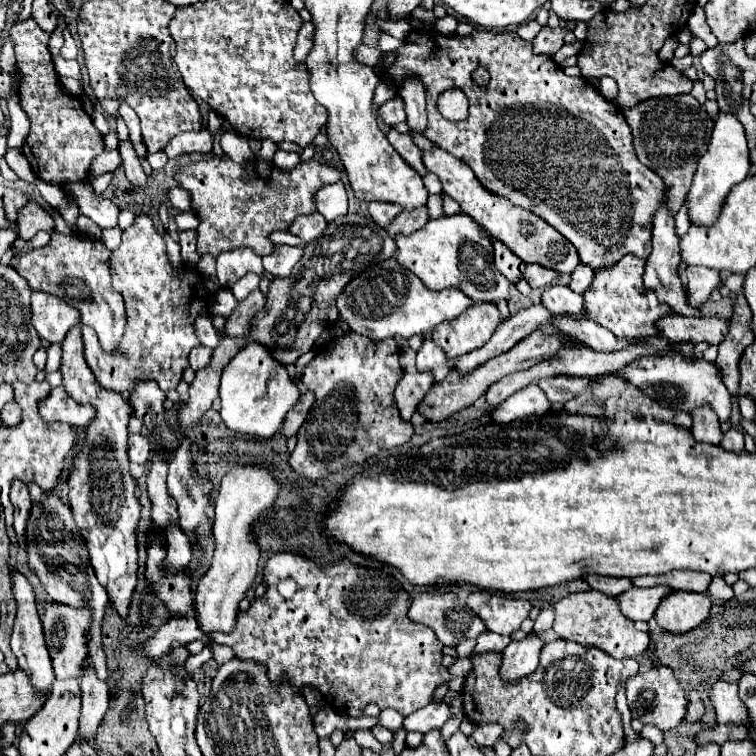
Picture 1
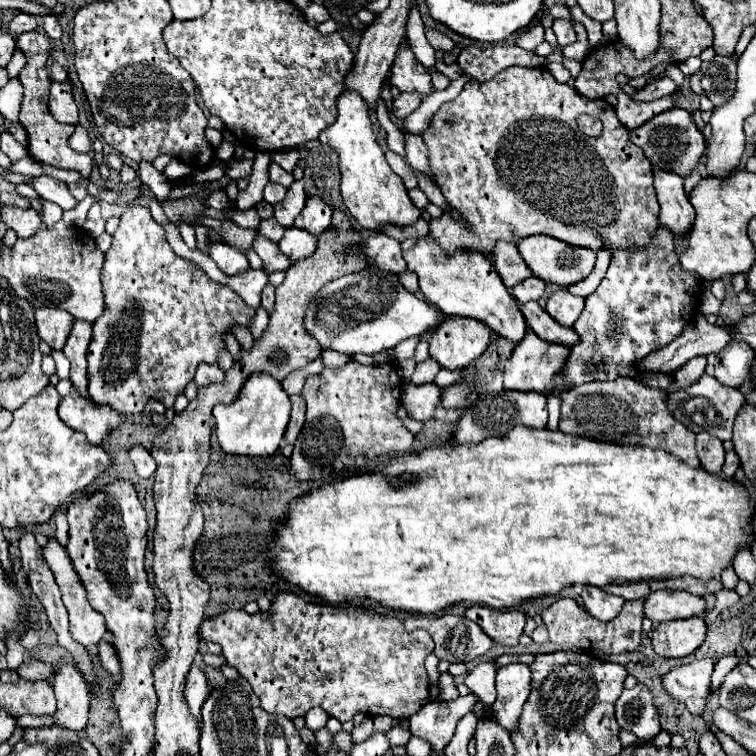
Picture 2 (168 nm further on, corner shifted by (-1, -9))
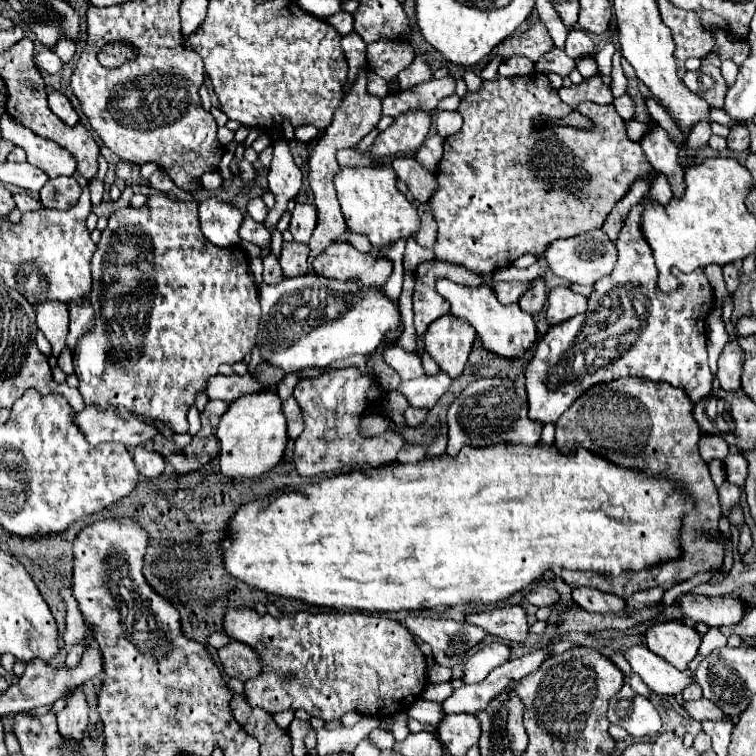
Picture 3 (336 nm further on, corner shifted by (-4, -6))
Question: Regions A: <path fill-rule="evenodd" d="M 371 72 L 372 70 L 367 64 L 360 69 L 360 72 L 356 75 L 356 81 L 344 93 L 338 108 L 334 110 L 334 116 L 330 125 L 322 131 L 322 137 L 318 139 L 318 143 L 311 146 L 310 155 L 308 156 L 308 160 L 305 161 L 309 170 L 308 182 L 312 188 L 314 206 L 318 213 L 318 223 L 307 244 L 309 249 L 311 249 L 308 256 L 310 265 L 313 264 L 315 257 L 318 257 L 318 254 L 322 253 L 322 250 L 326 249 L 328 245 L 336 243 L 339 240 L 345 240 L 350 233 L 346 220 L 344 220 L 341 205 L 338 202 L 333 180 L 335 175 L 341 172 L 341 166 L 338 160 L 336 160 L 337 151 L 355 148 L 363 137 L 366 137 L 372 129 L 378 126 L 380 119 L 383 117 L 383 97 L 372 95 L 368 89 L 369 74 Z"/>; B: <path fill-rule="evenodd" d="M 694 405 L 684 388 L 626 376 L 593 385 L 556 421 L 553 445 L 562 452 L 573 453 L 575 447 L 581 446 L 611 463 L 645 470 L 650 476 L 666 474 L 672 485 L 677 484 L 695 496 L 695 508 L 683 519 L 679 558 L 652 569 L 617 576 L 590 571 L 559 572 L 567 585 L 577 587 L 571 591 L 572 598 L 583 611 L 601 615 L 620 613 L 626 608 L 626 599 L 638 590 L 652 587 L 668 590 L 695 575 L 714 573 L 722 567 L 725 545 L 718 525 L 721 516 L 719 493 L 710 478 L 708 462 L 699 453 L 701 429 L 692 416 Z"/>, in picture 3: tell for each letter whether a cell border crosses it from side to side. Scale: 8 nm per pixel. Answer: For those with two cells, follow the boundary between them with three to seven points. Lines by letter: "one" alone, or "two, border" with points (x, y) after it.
A: one
B: two, border (576, 586), (587, 585), (598, 588), (621, 596), (625, 600)

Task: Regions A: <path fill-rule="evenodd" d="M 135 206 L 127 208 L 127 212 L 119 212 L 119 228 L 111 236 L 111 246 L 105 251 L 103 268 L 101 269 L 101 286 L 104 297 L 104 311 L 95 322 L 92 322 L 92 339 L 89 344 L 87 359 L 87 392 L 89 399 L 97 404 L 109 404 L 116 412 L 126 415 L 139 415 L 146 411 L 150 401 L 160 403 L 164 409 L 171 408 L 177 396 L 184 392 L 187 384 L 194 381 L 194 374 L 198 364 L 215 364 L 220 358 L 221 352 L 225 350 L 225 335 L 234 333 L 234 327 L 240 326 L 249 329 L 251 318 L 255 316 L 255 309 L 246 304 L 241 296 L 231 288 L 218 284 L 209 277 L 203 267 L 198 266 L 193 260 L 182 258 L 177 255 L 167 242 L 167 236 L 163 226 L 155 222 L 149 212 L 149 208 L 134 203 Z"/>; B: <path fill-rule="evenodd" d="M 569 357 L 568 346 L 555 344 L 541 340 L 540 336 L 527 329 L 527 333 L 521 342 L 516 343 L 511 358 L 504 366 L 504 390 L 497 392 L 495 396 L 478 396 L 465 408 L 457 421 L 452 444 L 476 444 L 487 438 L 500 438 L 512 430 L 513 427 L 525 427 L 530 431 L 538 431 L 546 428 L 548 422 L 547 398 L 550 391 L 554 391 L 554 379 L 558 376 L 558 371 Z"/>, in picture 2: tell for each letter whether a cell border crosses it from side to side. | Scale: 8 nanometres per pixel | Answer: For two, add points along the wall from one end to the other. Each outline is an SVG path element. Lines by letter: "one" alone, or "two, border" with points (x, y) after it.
A: one
B: two, border (504, 389), (532, 390), (546, 394)

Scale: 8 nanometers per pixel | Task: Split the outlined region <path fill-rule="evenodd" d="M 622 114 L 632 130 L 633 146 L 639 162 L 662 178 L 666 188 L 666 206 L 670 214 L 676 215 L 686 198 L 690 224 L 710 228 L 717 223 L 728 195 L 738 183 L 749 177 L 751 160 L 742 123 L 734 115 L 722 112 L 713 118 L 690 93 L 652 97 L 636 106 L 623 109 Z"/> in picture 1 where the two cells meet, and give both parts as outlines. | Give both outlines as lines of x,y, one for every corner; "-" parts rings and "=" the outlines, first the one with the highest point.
690,93
652,97
623,109
622,114
632,130
633,146
639,162
662,178
666,188
667,210
676,215
687,197
698,160
708,150
715,118
=
719,112
718,116
715,117
708,150
698,160
697,168
691,180
691,187
687,191
687,197
685,197
690,224
710,228
714,223
717,223
728,195
738,183
749,177
750,165
747,138
742,123
732,114

